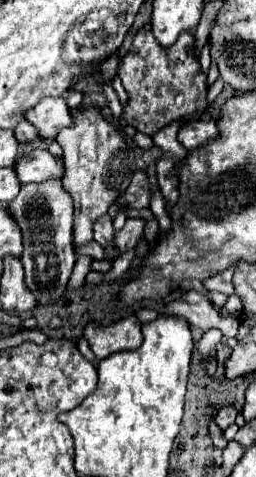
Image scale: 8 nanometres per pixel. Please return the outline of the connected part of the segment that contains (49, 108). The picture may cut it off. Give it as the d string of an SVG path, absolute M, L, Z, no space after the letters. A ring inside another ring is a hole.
M45 97L25 111L25 119L39 131L41 139L53 141L63 127L71 125L71 113L63 97Z

